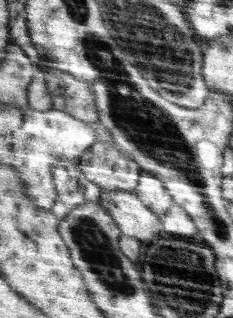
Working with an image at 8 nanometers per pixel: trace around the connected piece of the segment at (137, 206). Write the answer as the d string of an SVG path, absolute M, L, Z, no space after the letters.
M105 189L105 195L100 203L111 211L124 234L144 242L152 241L165 231L162 217L147 207L136 191L120 192Z

